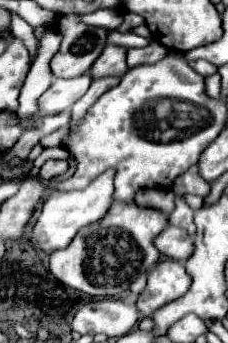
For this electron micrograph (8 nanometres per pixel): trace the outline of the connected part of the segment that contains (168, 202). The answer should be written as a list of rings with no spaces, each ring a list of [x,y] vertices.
[[[142,188],[136,192],[134,198],[140,206],[152,206],[158,208],[166,214],[172,212],[174,208],[174,192],[172,190],[160,190],[160,188]]]

